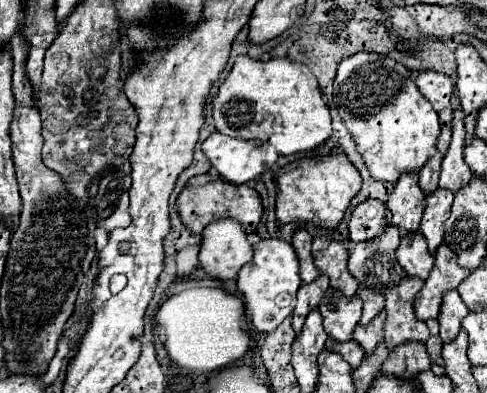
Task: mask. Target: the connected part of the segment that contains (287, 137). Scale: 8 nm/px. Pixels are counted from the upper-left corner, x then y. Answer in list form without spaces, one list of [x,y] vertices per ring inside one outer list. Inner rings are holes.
[[[238,55],[232,71],[214,97],[212,117],[216,129],[238,139],[260,139],[276,147],[280,155],[314,151],[332,137],[330,111],[318,89],[318,81],[306,65],[288,59],[254,61]]]

